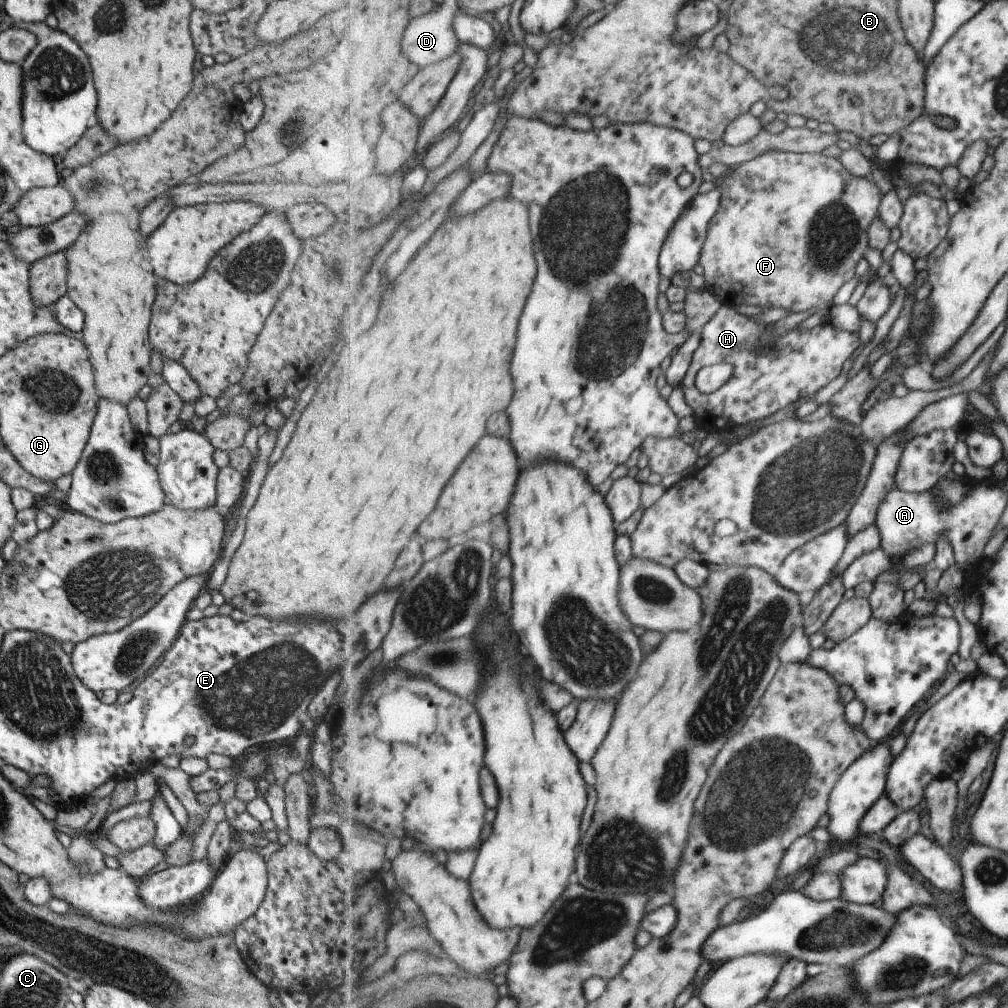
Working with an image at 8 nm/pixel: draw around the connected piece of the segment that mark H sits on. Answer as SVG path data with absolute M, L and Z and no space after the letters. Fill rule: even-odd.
M722 305L719 312L715 313L712 319L705 325L699 346L696 348L691 366L681 386L685 401L692 408L699 427L706 431L710 429L711 431L726 433L731 431L733 426L765 420L767 416L787 408L789 404L793 404L793 402L797 402L797 400L801 400L805 396L815 394L819 388L827 386L837 376L842 376L851 354L861 346L859 331L851 332L837 327L831 328L827 322L807 331L801 331L798 327L795 327L788 333L778 336L772 345L768 345L765 340L768 326L761 324L753 316L748 317L739 314L734 306L729 305ZM726 362L734 364L731 380L714 393L702 393L696 387L698 372L705 367Z

